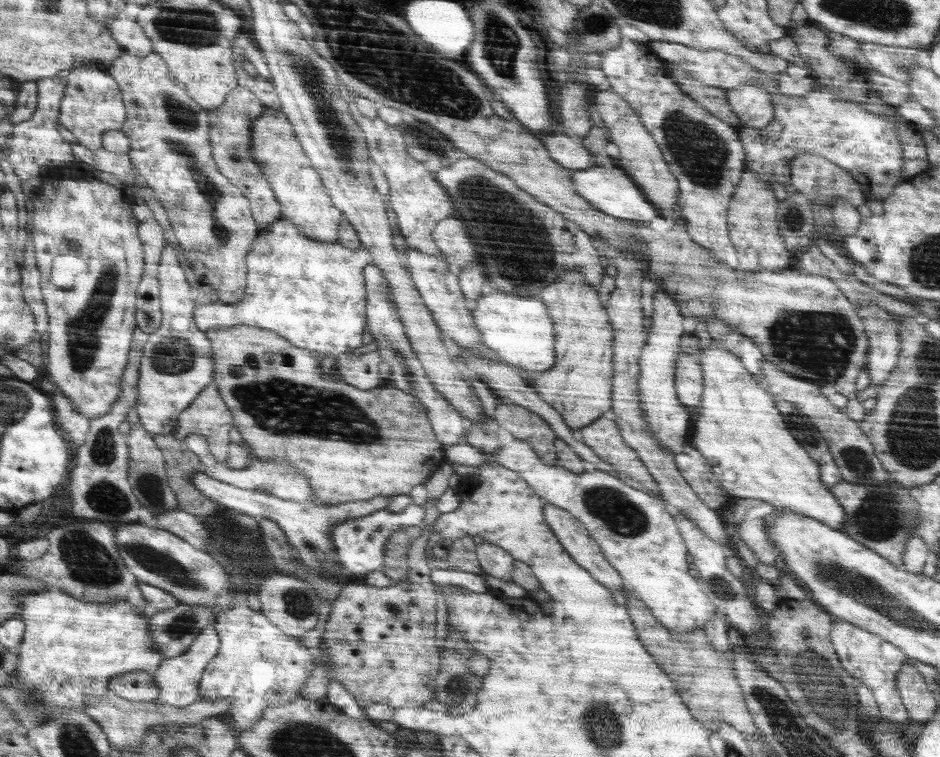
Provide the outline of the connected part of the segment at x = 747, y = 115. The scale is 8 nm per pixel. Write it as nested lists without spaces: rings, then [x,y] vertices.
[[[750,82],[726,91],[731,111],[740,119],[740,127],[762,129],[773,119],[775,104],[767,90]]]

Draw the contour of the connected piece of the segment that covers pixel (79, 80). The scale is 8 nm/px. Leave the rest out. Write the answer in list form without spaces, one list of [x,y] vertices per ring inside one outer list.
[[[87,64],[68,75],[69,83],[61,106],[61,124],[78,139],[78,143],[98,150],[105,146],[104,136],[112,130],[123,131],[129,118],[121,84],[109,73],[108,64]]]

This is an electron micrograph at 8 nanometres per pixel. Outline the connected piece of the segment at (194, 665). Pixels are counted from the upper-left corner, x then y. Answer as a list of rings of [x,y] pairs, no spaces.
[[[210,625],[201,632],[188,652],[182,654],[182,656],[164,660],[161,663],[160,672],[156,675],[158,686],[161,688],[161,695],[156,703],[185,707],[204,699],[201,695],[201,682],[209,664],[213,662],[213,658],[216,658],[220,651],[220,633],[215,625]]]

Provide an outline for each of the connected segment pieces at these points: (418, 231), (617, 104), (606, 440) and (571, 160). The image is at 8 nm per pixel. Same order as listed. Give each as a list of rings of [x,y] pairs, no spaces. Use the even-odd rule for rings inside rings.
[[[354,100],[349,104],[358,126],[362,128],[363,132],[366,130],[364,132],[365,140],[370,154],[374,154],[372,163],[382,168],[382,172],[385,173],[390,184],[390,208],[395,230],[405,237],[405,244],[410,248],[444,259],[433,239],[432,232],[436,222],[454,214],[452,200],[446,196],[447,192],[444,192],[444,188],[433,170],[426,163],[410,158],[410,152],[406,152],[408,149],[404,144],[402,133],[396,126],[386,124],[386,121],[377,116],[374,118],[364,116]]]
[[[612,89],[597,91],[594,102],[595,111],[610,132],[610,141],[620,150],[617,161],[619,167],[638,184],[647,199],[658,208],[661,216],[675,223],[683,221],[679,211],[680,182],[673,175],[670,164],[664,159],[663,152],[653,140],[653,136],[650,136],[637,112]]]
[[[596,419],[582,427],[577,436],[602,460],[609,462],[616,472],[640,482],[654,493],[659,493],[659,485],[646,469],[636,449],[630,448],[621,435],[620,428],[618,424],[614,424],[614,420]]]
[[[558,130],[555,134],[540,135],[538,138],[549,150],[551,157],[567,169],[584,170],[595,166],[593,154],[584,148],[580,137]]]

